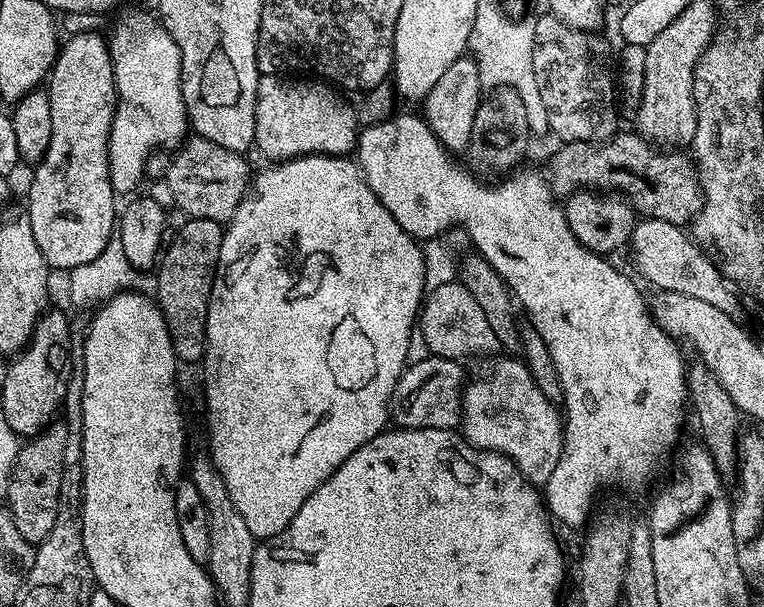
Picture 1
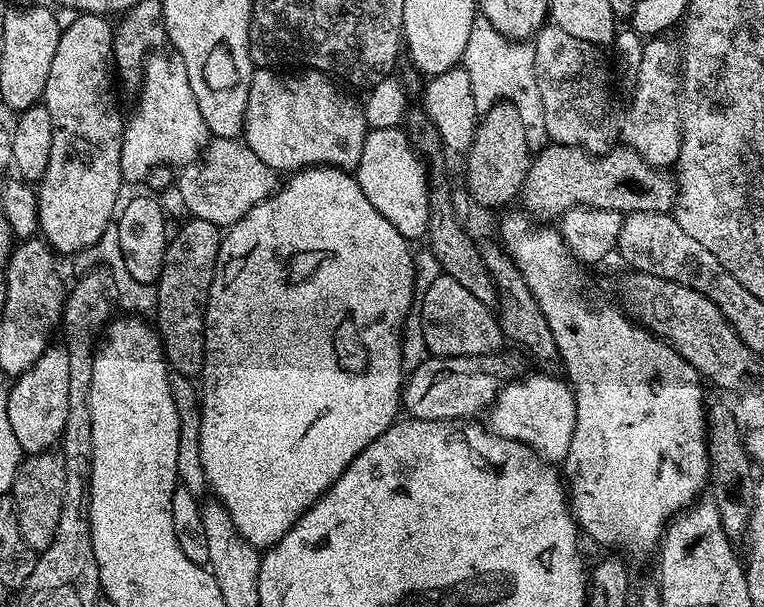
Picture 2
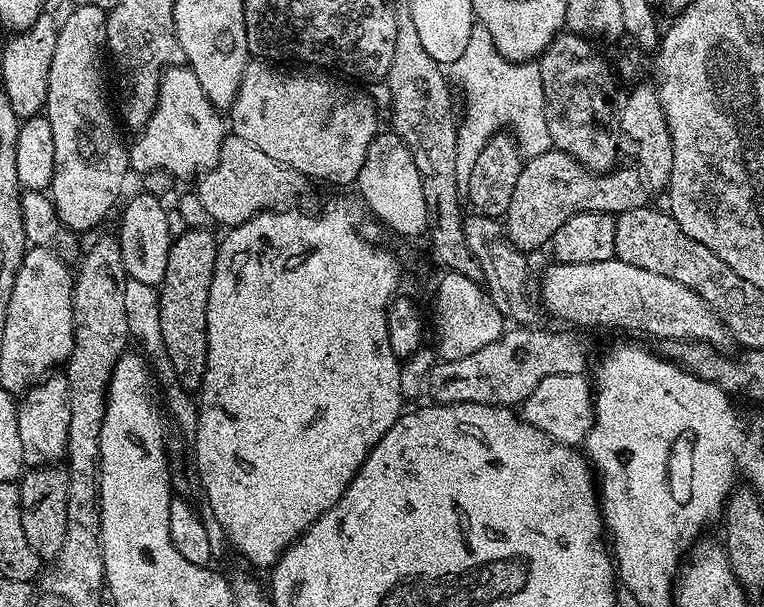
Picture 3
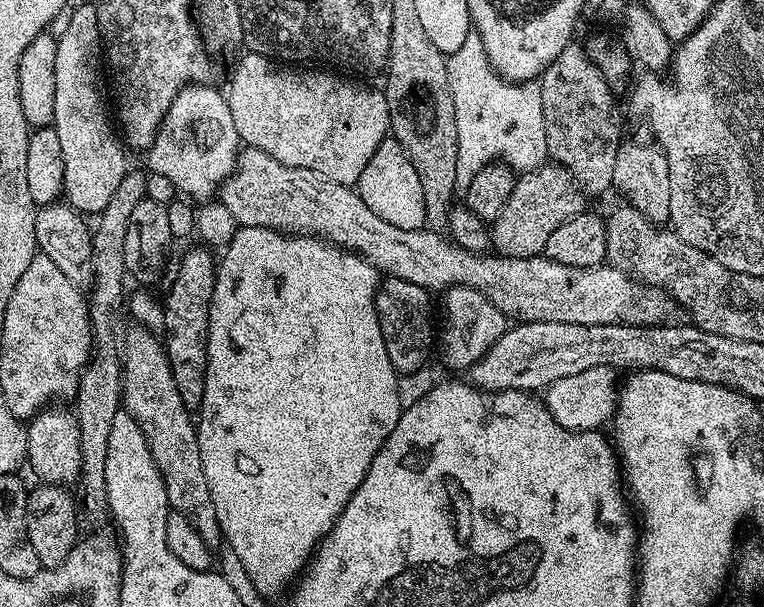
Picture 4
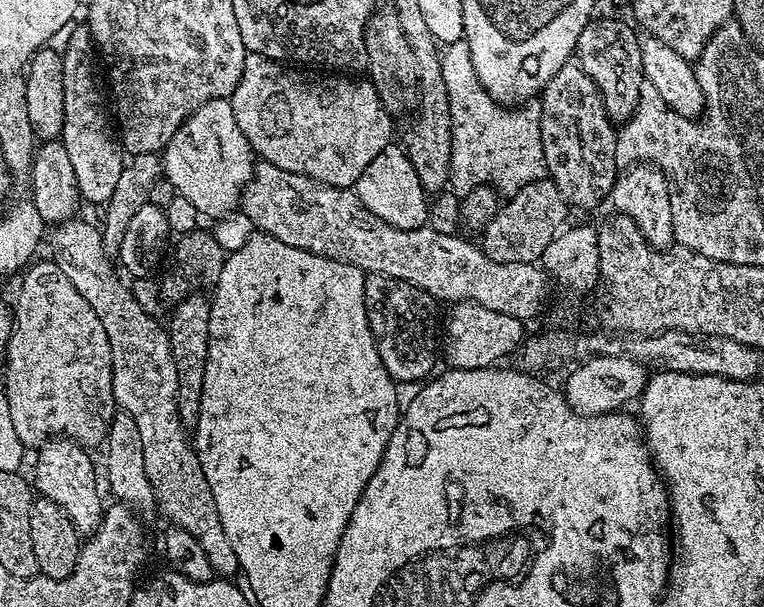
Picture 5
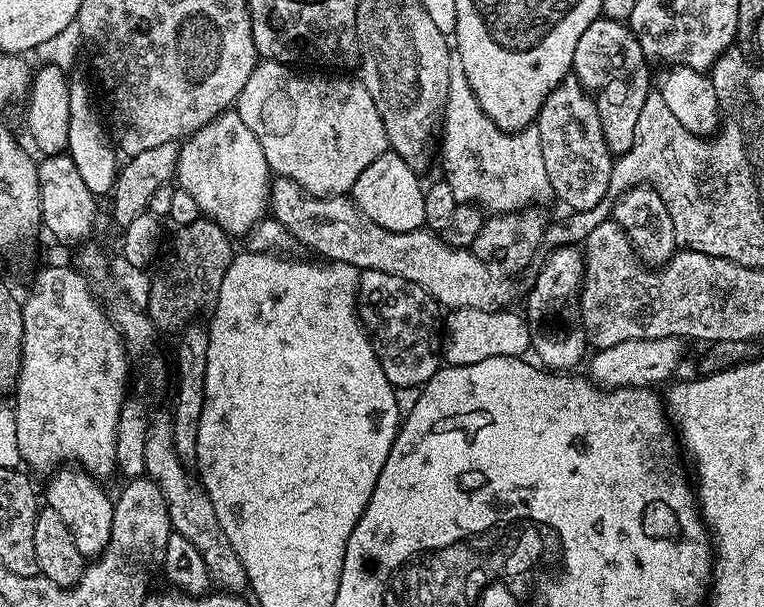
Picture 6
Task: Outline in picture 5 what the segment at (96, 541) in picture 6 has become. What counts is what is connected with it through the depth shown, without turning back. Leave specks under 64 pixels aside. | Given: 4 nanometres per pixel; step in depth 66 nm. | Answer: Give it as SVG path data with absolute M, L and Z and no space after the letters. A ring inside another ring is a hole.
M61 434L48 441L46 445L48 461L44 464L44 480L35 481L34 488L43 499L58 502L62 510L74 522L76 531L91 534L102 522L106 500L100 497L100 484L96 481L96 468L92 465L89 453L83 444L77 444Z

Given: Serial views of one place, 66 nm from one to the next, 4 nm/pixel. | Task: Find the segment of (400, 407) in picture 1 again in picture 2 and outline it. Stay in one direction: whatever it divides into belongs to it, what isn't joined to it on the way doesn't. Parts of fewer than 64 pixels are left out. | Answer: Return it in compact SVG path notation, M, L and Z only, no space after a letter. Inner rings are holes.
M491 352L490 354L482 354L481 356L434 356L429 355L428 360L422 362L420 366L412 373L407 375L407 378L402 384L402 408L405 413L413 420L460 420L463 418L472 418L477 414L483 413L485 410L492 407L496 403L496 395L504 389L506 384L511 384L513 380L521 375L520 364L512 356L504 356L500 352Z

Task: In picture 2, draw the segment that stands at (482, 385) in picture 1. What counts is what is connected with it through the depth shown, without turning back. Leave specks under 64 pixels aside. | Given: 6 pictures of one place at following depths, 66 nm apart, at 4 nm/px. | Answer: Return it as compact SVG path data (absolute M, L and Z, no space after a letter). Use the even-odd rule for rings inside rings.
M526 376L506 384L496 395L496 403L486 412L487 427L497 436L528 445L545 462L563 461L570 450L576 421L576 399L571 387L564 378Z

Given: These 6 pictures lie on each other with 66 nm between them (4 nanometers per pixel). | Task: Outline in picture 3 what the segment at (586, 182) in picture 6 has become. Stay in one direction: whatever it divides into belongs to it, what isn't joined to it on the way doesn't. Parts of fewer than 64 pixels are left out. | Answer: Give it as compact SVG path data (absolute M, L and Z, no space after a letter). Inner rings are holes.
M564 30L559 36L553 38L548 49L538 57L542 74L542 90L546 102L546 127L550 130L550 138L555 151L570 154L570 158L574 158L582 167L589 168L592 172L611 172L618 164L617 77L614 75L613 65L611 68L592 44L595 43L591 39Z

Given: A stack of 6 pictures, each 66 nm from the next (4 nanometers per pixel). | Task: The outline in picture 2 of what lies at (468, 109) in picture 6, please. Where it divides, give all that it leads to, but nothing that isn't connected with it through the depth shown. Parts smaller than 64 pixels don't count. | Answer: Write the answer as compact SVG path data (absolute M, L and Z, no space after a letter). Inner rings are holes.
M477 15L474 26L470 26L470 39L464 47L462 67L469 72L474 102L480 114L487 112L494 104L513 104L522 116L522 126L526 126L529 149L539 150L549 143L546 118L542 114L542 94L538 94L538 82L534 74L534 50L531 43L503 36L494 30L484 15Z

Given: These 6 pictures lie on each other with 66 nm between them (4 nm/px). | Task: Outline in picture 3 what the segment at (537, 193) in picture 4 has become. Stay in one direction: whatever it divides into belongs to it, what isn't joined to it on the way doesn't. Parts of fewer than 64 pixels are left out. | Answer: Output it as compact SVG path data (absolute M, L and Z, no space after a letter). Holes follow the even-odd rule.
M555 150L546 154L527 157L523 161L518 182L514 185L514 195L510 198L508 215L503 217L502 223L508 233L508 240L519 252L532 254L535 248L540 248L551 241L552 235L566 222L566 218L574 218L574 214L583 212L611 212L619 214L626 210L645 207L649 203L650 189L640 176L640 169L635 166L623 168L617 166L611 172L592 172L584 168L570 154Z

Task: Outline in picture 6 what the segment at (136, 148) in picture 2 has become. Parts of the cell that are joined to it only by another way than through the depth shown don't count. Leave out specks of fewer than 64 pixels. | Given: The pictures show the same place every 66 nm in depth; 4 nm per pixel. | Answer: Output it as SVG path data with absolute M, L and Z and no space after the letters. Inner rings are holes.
M226 110L221 116L215 116L209 124L202 126L197 132L193 132L180 144L180 157L178 158L175 179L178 181L179 187L184 188L186 194L191 194L194 197L194 202L198 202L201 213L220 226L232 238L246 237L255 224L266 216L270 208L270 169L266 162L266 154L262 154L262 146L258 146L258 138L254 134L254 130L250 130L250 126L246 126L246 122L242 122L242 118L234 110Z

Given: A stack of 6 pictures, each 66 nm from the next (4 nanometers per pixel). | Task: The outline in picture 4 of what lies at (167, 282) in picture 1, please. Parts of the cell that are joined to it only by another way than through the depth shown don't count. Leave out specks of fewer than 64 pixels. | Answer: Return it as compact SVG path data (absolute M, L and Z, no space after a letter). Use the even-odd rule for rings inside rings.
M207 247L192 248L180 260L180 269L163 297L164 330L162 343L174 382L178 386L178 398L190 410L199 409L202 394L206 390L206 362L208 361L208 327L210 306L214 294L217 261Z

